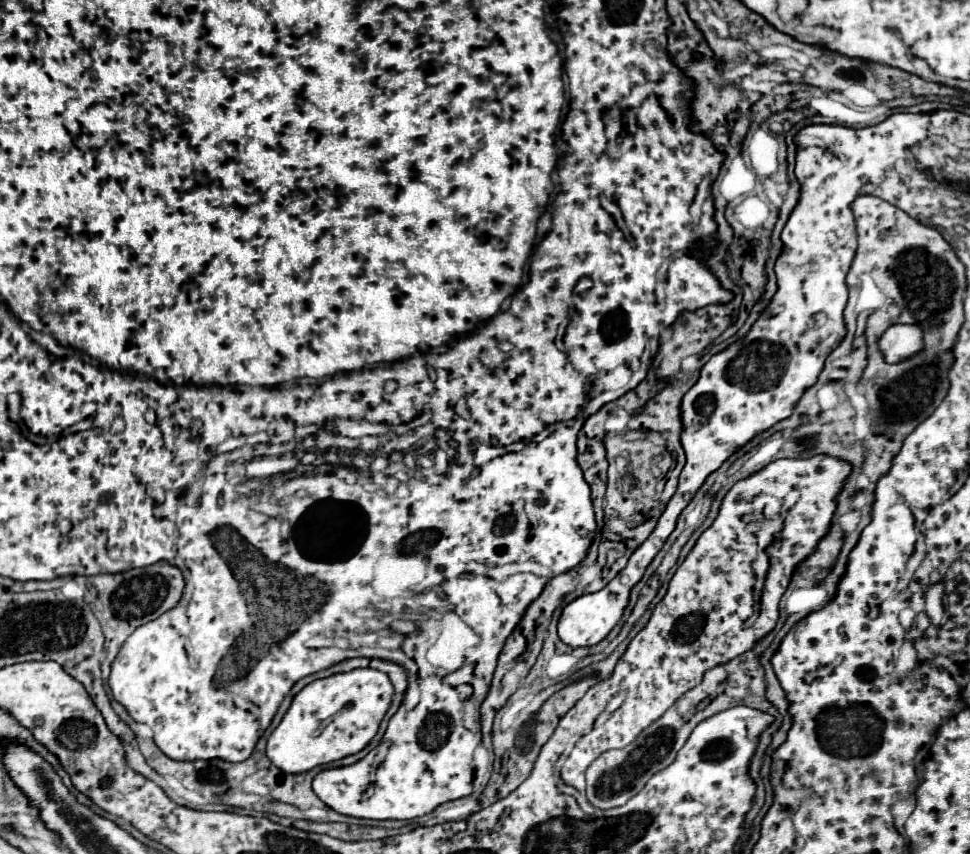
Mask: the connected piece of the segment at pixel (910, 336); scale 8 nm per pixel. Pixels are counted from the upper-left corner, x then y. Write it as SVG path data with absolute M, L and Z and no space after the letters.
M895 324L883 334L879 348L887 363L896 364L923 349L923 331L919 326Z

